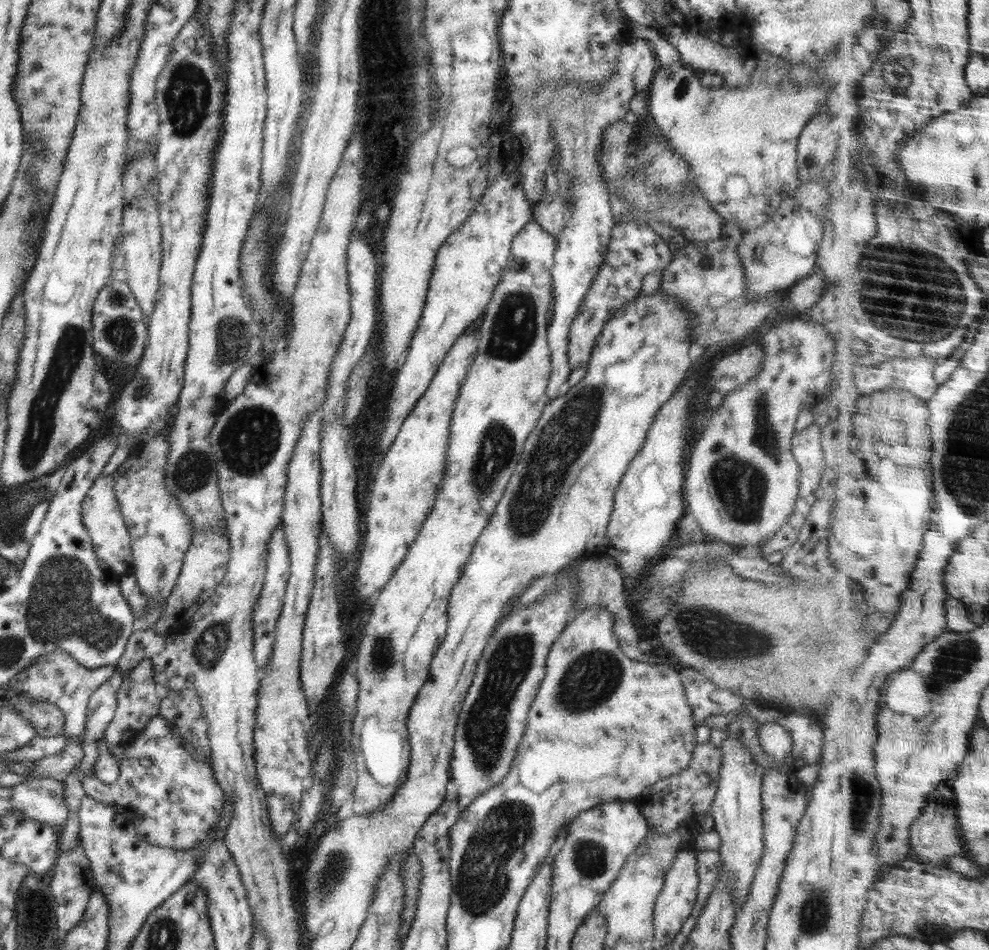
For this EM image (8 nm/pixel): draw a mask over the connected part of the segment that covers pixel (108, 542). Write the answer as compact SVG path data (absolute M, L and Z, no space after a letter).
M110 474L100 475L90 487L82 503L82 522L88 531L97 557L107 564L107 569L119 575L133 574L134 557L131 549L131 538L128 528L115 497L113 477Z

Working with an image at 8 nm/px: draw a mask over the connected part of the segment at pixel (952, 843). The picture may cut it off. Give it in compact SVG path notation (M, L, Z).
M940 786L938 790L932 792L926 814L923 813L922 818L913 824L911 843L914 854L920 858L920 862L950 869L953 858L970 858L970 850L960 828L958 814L957 795L952 786Z

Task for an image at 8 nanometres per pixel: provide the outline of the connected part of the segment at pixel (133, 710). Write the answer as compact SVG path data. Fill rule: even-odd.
M150 660L140 661L131 670L130 673L126 674L126 677L123 679L122 684L121 684L121 688L119 689L118 694L117 694L117 697L118 697L118 708L116 707L115 715L113 716L113 720L109 722L109 725L106 727L106 730L105 730L105 733L104 733L105 742L107 742L107 745L108 745L108 748L110 749L110 752L119 761L119 766L120 766L120 760L123 760L125 758L125 754L126 754L126 751L128 749L128 745L133 742L133 740L135 739L135 735L138 735L139 732L141 732L141 730L143 730L143 728L147 725L147 723L149 722L149 720L152 717L158 716L159 708L160 708L160 701L161 701L161 699L160 699L161 694L162 694L162 690L161 690L161 688L155 682L155 677L154 677L154 674L153 674L153 664L152 664L152 661L150 661Z

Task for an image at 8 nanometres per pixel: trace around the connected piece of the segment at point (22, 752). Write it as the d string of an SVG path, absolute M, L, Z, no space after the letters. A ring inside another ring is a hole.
M61 733L53 737L43 737L36 735L28 744L17 748L16 750L3 753L1 758L11 760L11 762L34 760L39 758L59 753L70 741L76 742L77 745L83 743L83 738L67 738L65 734Z

